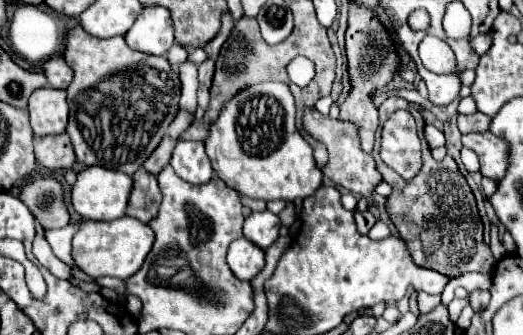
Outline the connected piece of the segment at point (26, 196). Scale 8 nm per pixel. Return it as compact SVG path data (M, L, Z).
M53 177L25 183L19 191L19 199L29 205L29 211L45 231L65 227L71 219L63 199L63 185Z

